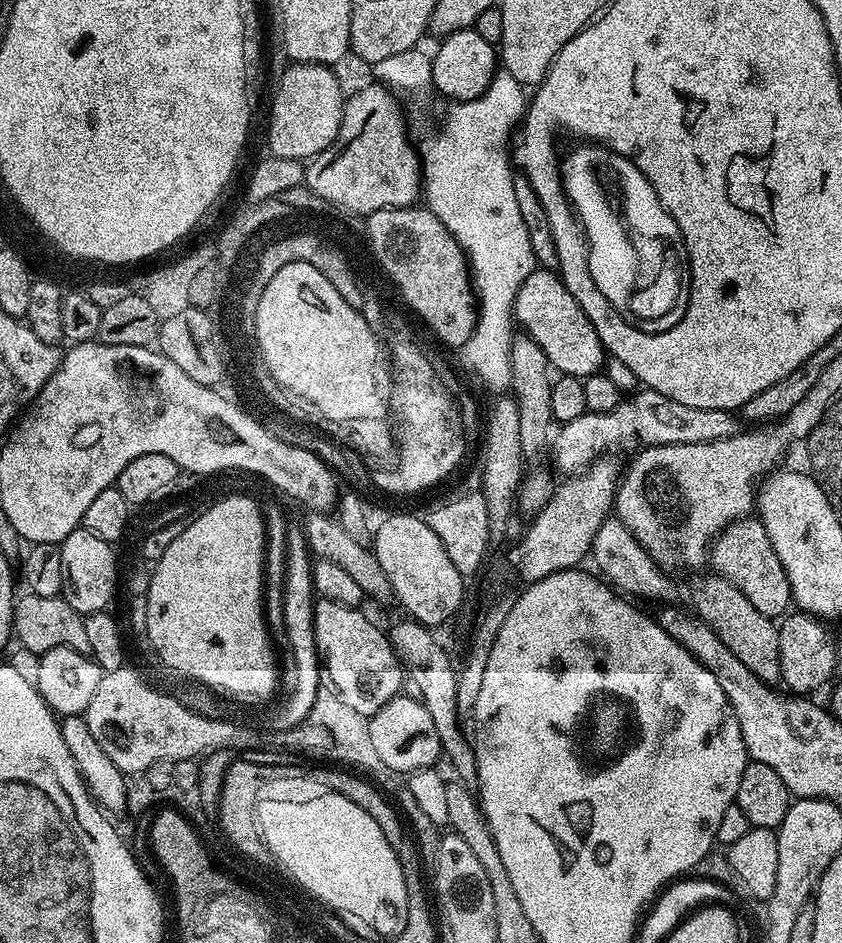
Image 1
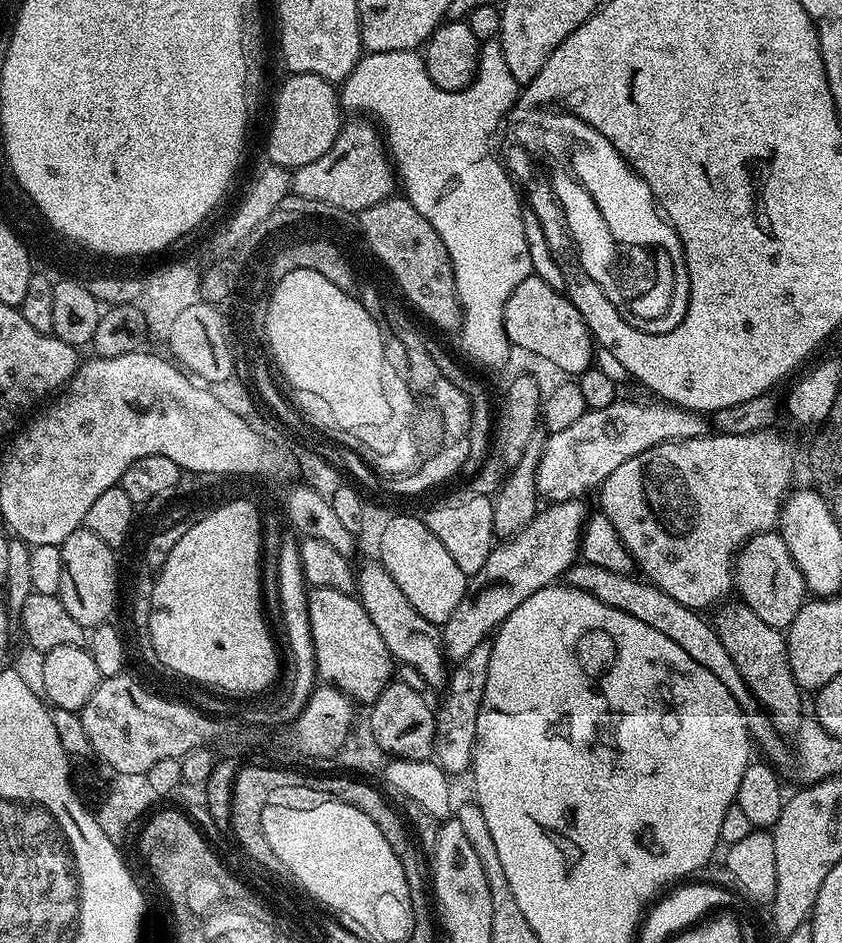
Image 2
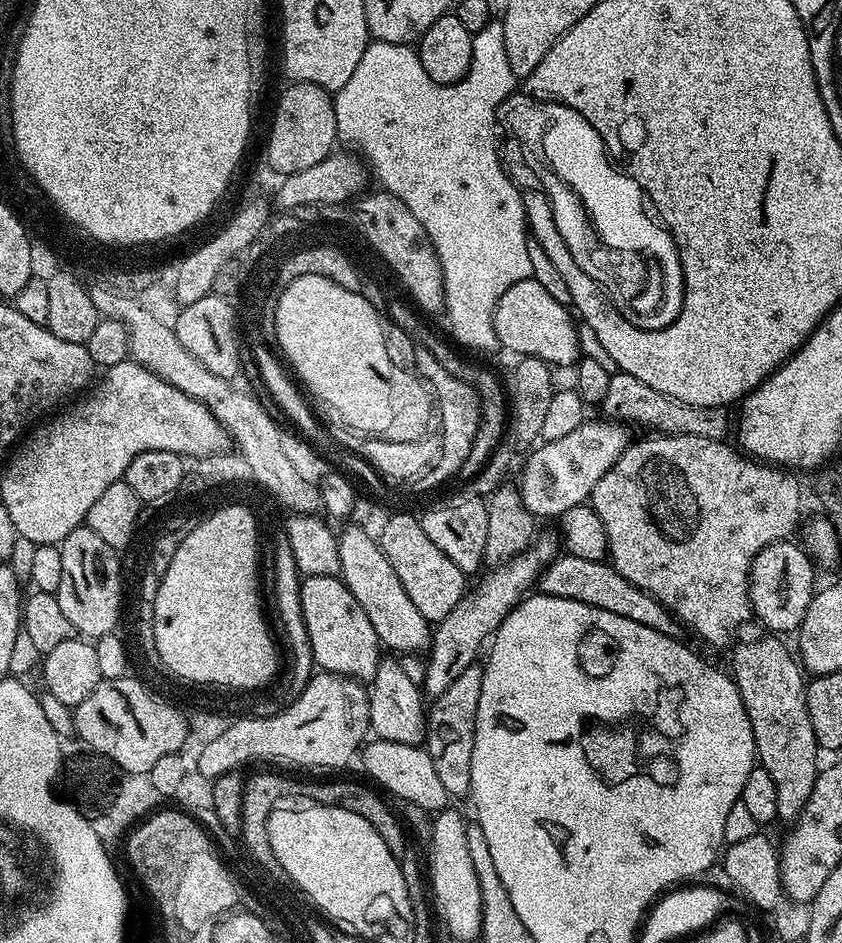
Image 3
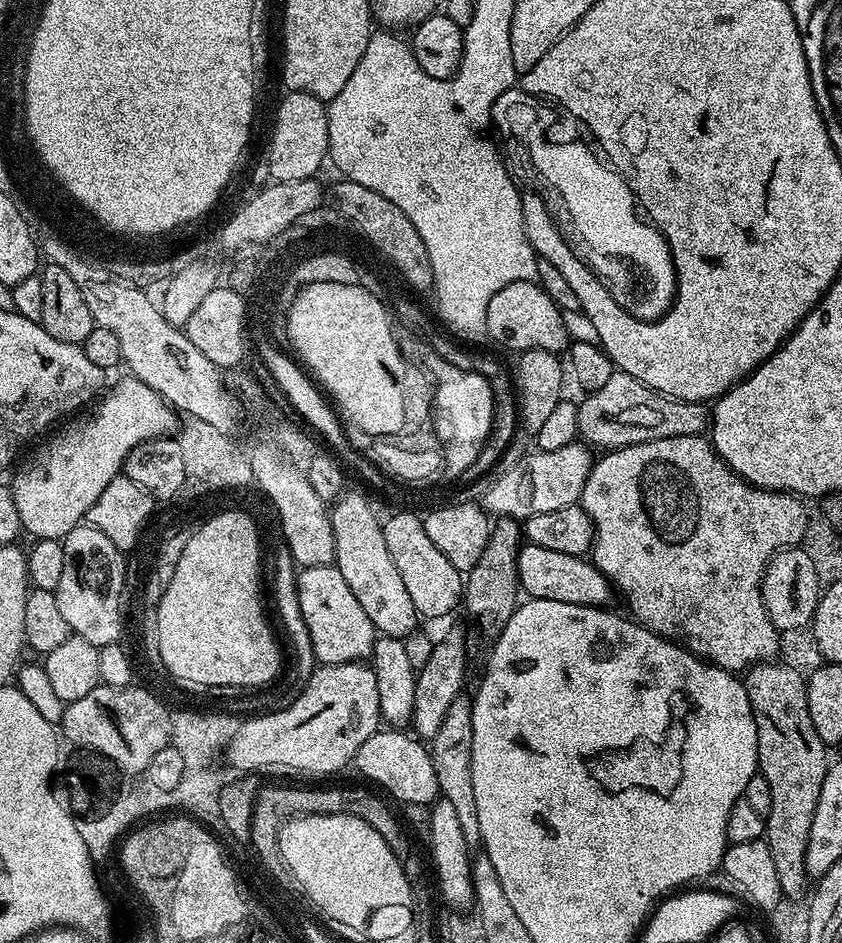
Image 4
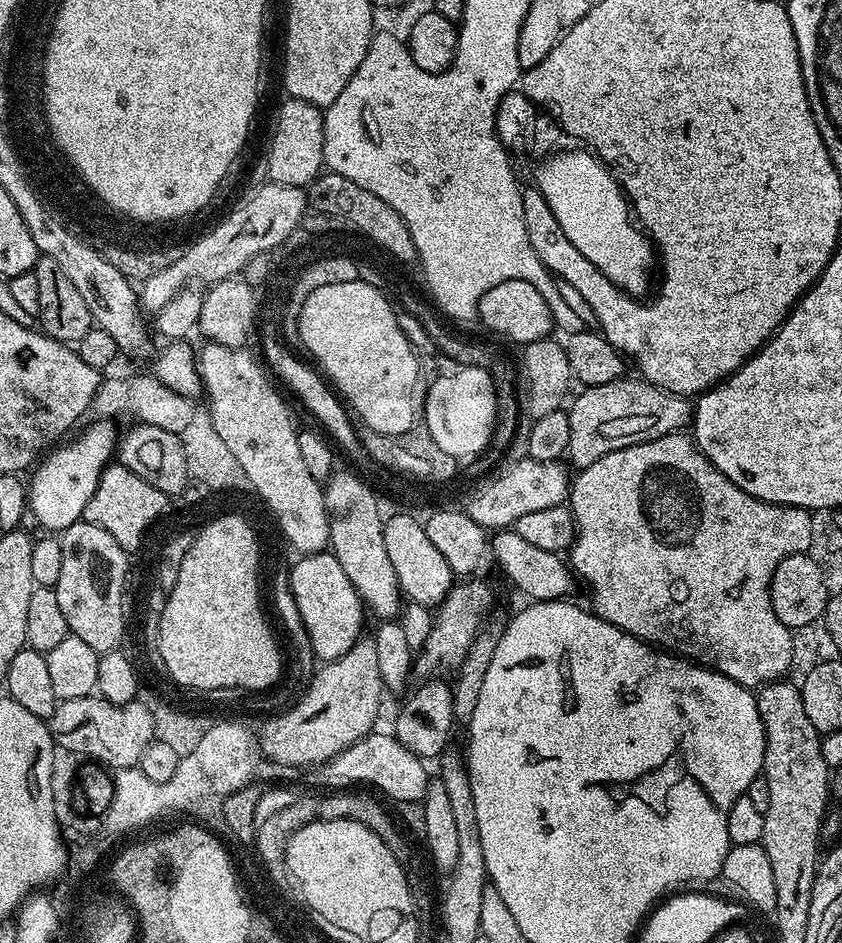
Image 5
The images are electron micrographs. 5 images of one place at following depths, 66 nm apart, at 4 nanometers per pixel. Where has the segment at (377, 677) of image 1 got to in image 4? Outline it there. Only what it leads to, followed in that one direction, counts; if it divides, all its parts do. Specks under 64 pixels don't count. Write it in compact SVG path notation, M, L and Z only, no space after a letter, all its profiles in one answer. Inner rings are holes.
M335 566L300 568L296 593L306 630L310 634L312 655L320 664L354 664L371 657L377 630Z

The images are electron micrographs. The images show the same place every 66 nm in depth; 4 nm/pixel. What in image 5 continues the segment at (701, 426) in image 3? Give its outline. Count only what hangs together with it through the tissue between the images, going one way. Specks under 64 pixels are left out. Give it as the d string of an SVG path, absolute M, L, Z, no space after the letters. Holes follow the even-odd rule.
M621 378L602 386L584 388L576 401L567 409L570 418L570 446L566 453L573 469L579 470L598 462L614 450L634 446L642 442L654 442L654 438L684 432L692 423L694 404L691 399L676 396L665 388L648 383L643 378Z

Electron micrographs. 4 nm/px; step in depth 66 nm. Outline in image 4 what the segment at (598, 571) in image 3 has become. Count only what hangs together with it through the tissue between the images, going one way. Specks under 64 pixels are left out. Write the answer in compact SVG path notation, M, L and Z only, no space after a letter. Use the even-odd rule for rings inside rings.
M525 543L516 559L519 587L525 597L550 602L570 602L574 606L604 608L614 597L612 583L598 570L591 559L570 554L558 554L558 550L546 550L542 546Z

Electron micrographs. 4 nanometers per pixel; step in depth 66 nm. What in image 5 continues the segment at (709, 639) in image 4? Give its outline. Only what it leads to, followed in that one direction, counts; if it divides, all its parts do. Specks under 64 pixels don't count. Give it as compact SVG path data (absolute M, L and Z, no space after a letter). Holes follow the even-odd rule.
M675 432L662 438L654 438L654 442L642 442L634 446L626 446L622 450L614 450L598 458L598 462L579 469L571 481L570 507L572 517L576 520L576 541L570 549L570 567L579 579L581 576L592 587L590 608L597 616L634 634L646 644L659 646L675 655L703 664L706 668L712 668L715 672L721 672L726 678L738 682L744 688L756 690L763 685L787 677L784 675L792 668L793 629L778 622L778 614L774 614L774 606L770 598L770 586L774 578L774 570L778 570L778 562L782 562L782 558L799 552L808 552L812 546L813 513L809 509L791 508L785 504L768 504L765 500L746 494L746 490L734 486L730 478L726 478L719 472L700 453L695 439L684 432Z

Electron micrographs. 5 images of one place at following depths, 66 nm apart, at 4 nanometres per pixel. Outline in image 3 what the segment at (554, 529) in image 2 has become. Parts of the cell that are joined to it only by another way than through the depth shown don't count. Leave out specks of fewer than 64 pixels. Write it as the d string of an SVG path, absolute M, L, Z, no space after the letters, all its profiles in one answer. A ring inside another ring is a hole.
M555 535L544 536L533 543L532 547L514 558L499 565L496 572L481 588L465 591L463 598L442 618L431 633L431 645L426 652L426 676L422 685L423 691L429 697L440 696L444 690L449 689L450 684L462 674L471 664L477 663L476 655L485 647L486 642L491 641L500 629L500 624L507 618L509 612L525 599L533 591L534 585L539 581L541 572L550 561L558 555L558 540Z

